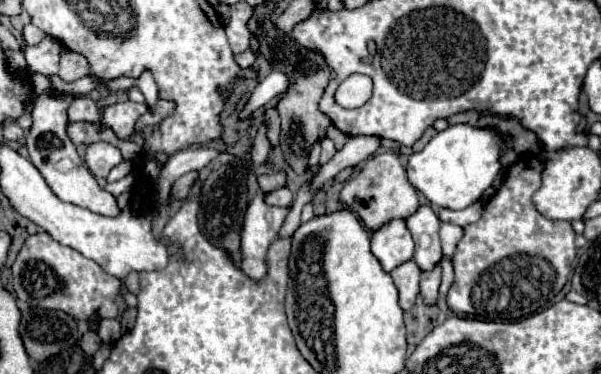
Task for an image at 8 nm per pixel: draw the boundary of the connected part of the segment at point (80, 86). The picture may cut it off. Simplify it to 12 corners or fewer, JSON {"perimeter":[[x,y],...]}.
{"perimeter":[[58,75],[48,81],[60,93],[84,97],[94,87],[92,77],[82,77],[72,83],[64,83]]}

